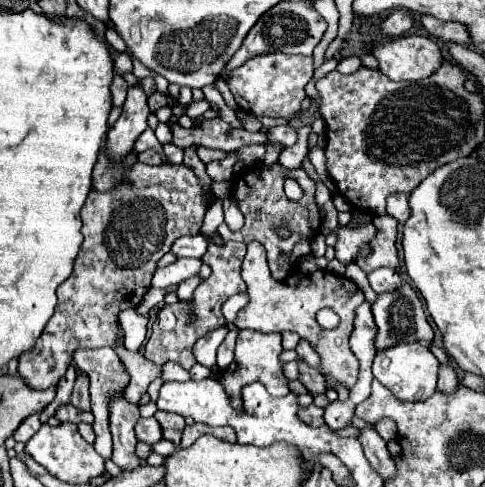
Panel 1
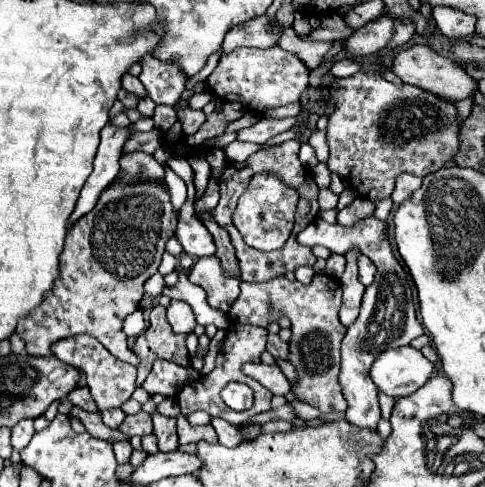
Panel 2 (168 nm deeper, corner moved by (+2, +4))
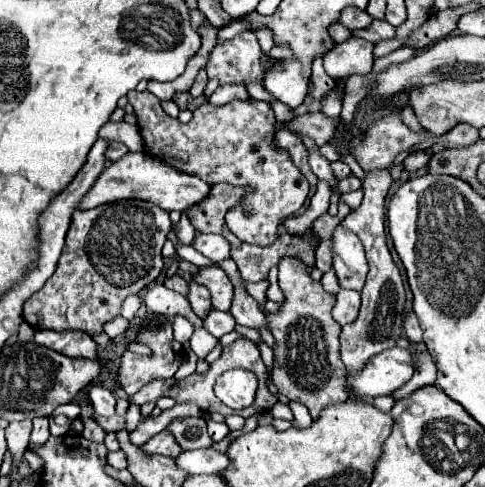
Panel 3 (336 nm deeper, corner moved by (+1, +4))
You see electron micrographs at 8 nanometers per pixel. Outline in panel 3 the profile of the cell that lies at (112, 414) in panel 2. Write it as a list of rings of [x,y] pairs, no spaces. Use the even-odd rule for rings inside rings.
[[[93,385],[91,391],[89,391],[89,397],[91,397],[93,409],[95,409],[97,415],[103,415],[103,417],[115,415],[115,397],[113,397],[113,393],[109,393],[107,389],[101,389],[99,385]]]

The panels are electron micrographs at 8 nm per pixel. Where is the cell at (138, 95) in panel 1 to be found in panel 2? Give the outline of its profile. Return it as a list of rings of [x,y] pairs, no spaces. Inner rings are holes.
[[[106,125],[102,129],[98,153],[94,157],[94,171],[90,173],[88,181],[84,183],[84,189],[80,191],[72,217],[68,217],[68,229],[80,217],[84,217],[88,211],[92,211],[100,193],[116,179],[116,173],[120,171],[118,161],[122,157],[122,145],[126,143],[128,137],[130,137],[130,129],[120,129],[120,127],[110,127],[110,125]]]

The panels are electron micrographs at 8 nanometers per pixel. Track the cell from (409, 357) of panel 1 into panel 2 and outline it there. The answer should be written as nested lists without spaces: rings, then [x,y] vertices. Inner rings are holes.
[[[414,347],[386,349],[376,357],[370,377],[380,393],[406,397],[418,391],[432,375],[432,363]]]

